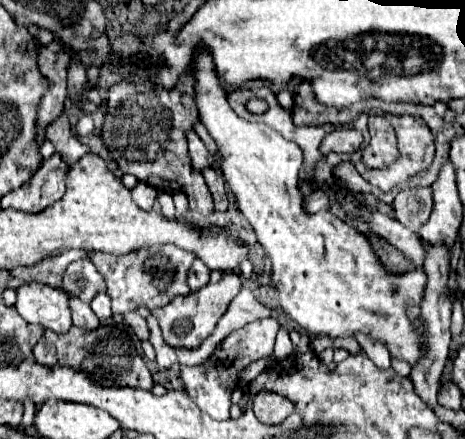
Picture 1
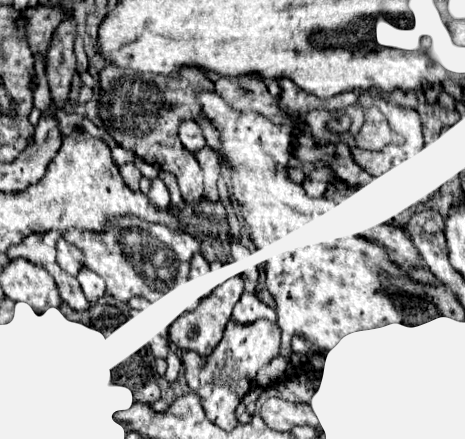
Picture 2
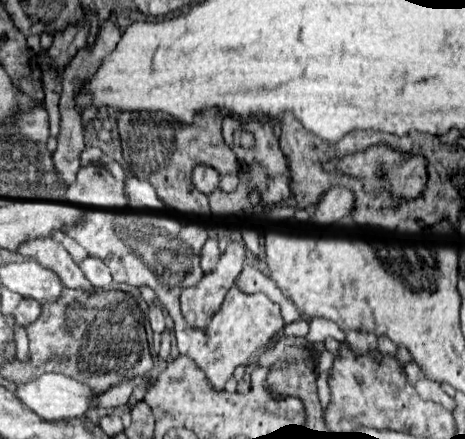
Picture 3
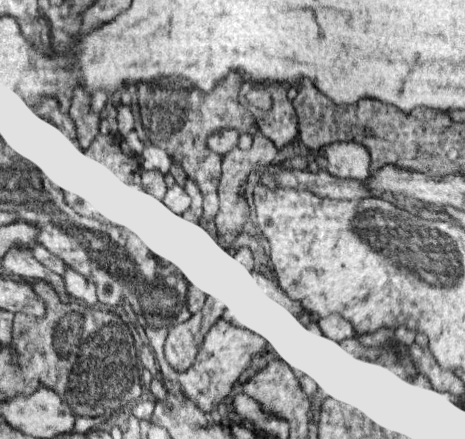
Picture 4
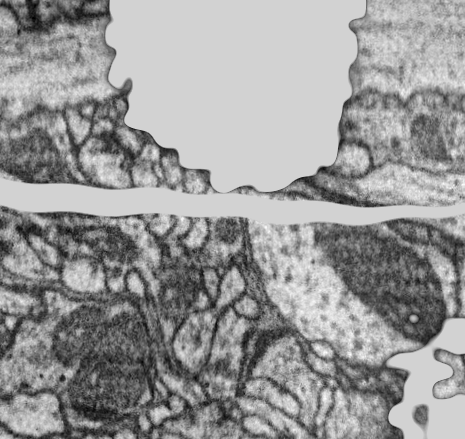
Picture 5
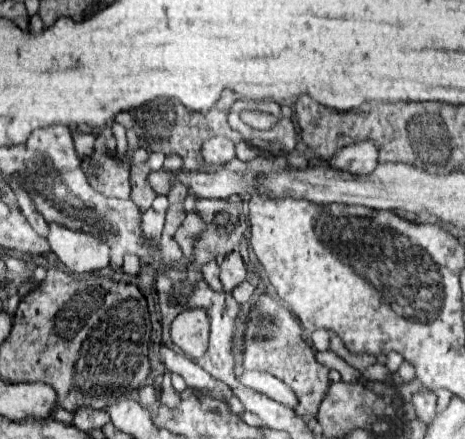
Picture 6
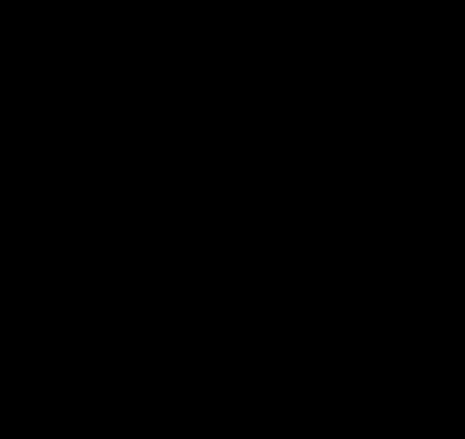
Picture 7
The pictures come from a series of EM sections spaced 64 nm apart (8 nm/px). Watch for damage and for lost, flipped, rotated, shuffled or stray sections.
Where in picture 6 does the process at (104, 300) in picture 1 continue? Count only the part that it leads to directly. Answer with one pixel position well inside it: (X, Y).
(75, 249)

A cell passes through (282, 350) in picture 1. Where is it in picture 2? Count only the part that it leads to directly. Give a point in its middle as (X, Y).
(339, 290)

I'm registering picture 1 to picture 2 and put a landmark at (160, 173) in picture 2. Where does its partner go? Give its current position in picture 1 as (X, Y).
(173, 193)

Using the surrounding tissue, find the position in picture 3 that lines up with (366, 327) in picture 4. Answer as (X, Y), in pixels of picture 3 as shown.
(352, 332)

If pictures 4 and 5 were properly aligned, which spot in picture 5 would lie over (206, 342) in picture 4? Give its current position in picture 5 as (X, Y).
(219, 333)

